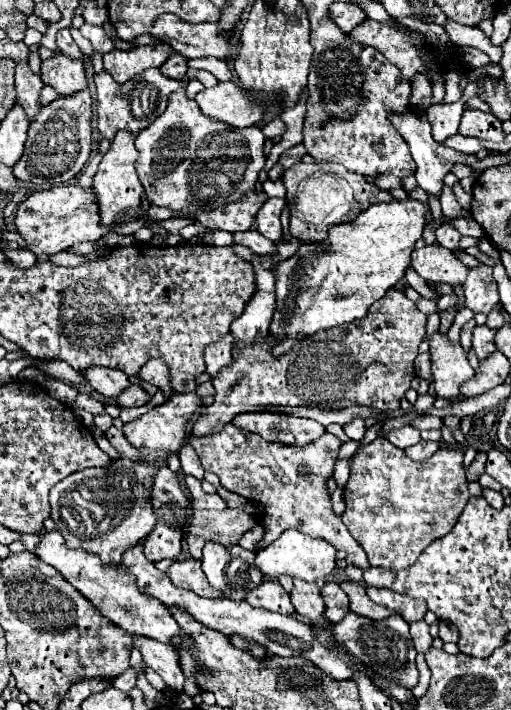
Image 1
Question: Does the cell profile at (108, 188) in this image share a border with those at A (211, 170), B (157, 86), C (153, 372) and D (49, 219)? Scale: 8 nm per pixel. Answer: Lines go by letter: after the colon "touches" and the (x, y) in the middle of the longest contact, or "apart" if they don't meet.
A: touches (135, 164)
B: touches (125, 130)
C: apart
D: touches (98, 209)

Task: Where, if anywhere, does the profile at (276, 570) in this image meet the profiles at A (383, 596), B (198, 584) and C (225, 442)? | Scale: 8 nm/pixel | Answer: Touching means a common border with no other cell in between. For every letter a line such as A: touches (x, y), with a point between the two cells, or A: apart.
A: apart
B: apart
C: touches (306, 534)

